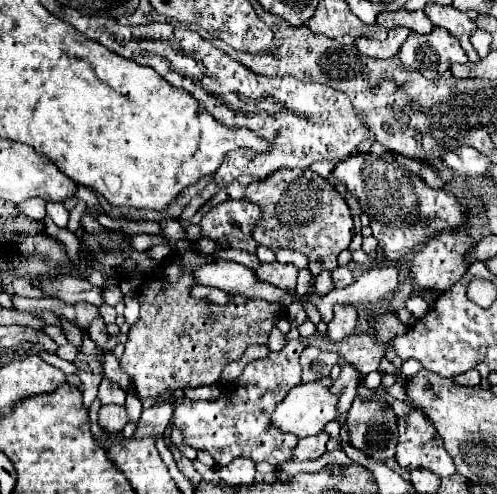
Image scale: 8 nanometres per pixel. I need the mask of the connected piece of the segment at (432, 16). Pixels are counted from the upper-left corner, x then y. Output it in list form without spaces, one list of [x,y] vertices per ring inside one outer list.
[[[427,4],[425,6],[425,14],[429,16],[429,20],[435,26],[443,26],[445,30],[449,30],[451,36],[455,36],[461,42],[461,48],[465,48],[465,52],[469,54],[469,60],[479,60],[475,48],[469,42],[469,32],[477,28],[475,20],[477,20],[477,12],[469,10],[469,12],[461,12],[455,10],[453,6],[441,6],[441,4]]]

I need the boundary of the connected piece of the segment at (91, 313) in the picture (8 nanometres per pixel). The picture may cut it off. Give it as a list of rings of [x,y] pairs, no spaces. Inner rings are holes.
[[[85,302],[75,304],[75,310],[77,310],[79,328],[89,328],[89,322],[99,316],[99,310],[95,306],[91,306],[91,304],[85,304]]]

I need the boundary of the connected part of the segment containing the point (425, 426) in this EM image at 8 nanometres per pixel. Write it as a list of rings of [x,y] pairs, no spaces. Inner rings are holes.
[[[411,408],[411,414],[397,420],[399,426],[399,444],[397,444],[397,462],[405,470],[425,468],[441,478],[455,474],[453,460],[443,448],[441,436],[435,432],[433,424],[425,418],[423,412]]]

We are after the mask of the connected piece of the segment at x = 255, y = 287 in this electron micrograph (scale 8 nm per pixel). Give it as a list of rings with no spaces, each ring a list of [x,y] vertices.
[[[217,260],[211,264],[205,264],[195,270],[195,280],[203,286],[213,286],[225,292],[239,292],[243,296],[251,298],[263,298],[263,300],[273,300],[273,302],[283,302],[283,304],[293,304],[295,296],[289,296],[287,292],[263,284],[255,278],[251,268],[245,268],[237,262],[227,262],[227,260]]]

